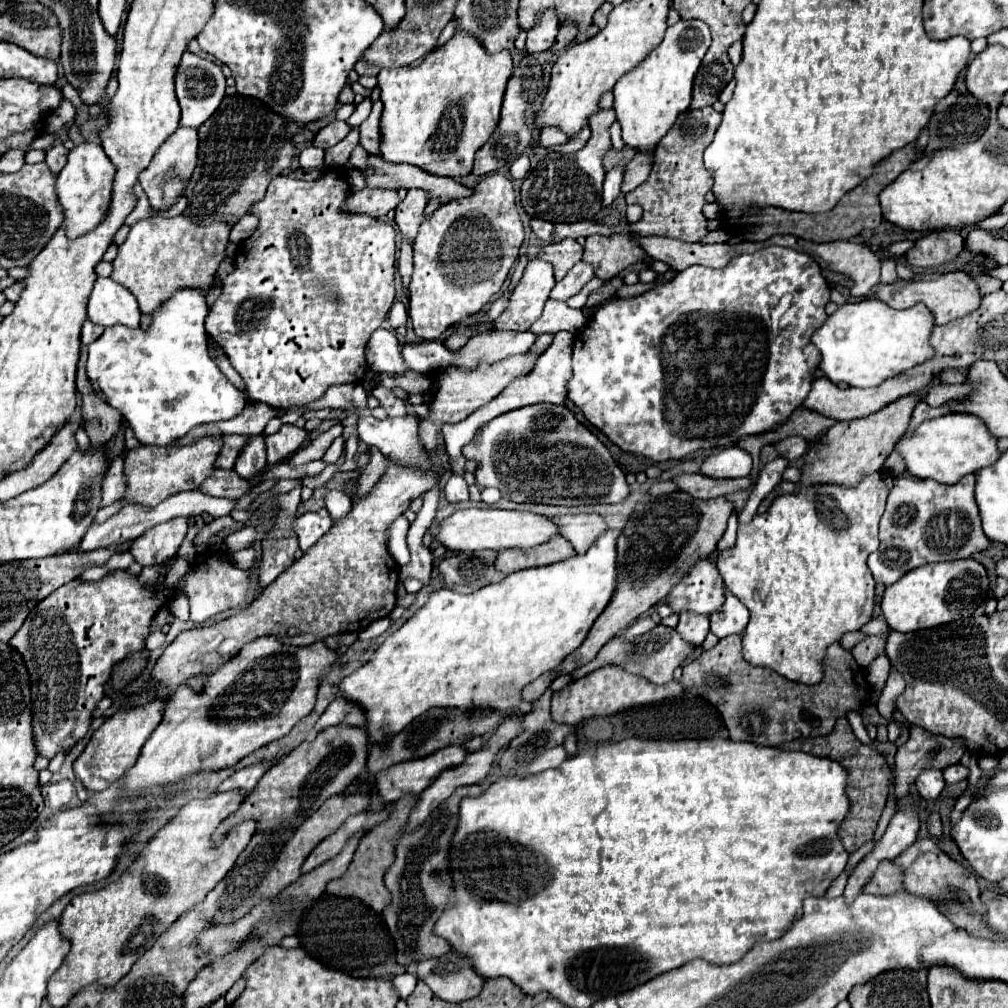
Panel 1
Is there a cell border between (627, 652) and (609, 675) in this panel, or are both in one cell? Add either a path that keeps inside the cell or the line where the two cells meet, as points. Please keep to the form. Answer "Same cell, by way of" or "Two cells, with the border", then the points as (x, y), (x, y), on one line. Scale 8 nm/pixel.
Two cells, with the border (573, 680), (587, 676), (590, 672), (608, 666), (608, 664), (623, 666), (628, 672), (645, 678), (653, 685), (667, 684), (673, 680)

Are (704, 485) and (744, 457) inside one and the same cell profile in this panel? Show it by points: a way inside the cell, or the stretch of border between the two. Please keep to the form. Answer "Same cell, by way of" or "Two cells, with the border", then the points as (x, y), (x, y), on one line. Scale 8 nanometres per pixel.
Two cells, with the border (700, 474), (704, 474), (704, 476), (710, 476), (710, 478), (715, 479), (740, 479), (743, 477), (749, 477)

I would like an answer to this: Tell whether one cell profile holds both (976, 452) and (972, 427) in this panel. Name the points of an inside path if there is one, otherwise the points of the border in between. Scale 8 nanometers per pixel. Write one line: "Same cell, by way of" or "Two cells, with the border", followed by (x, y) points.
Same cell, by way of (971, 441)

